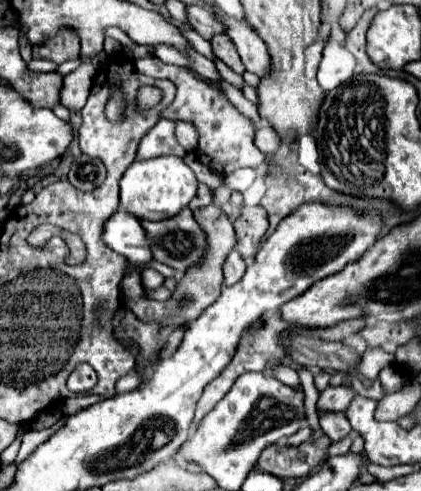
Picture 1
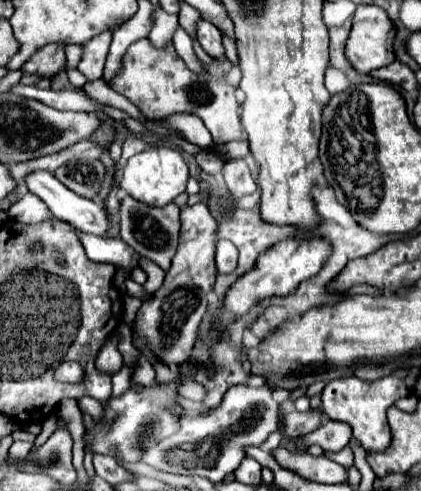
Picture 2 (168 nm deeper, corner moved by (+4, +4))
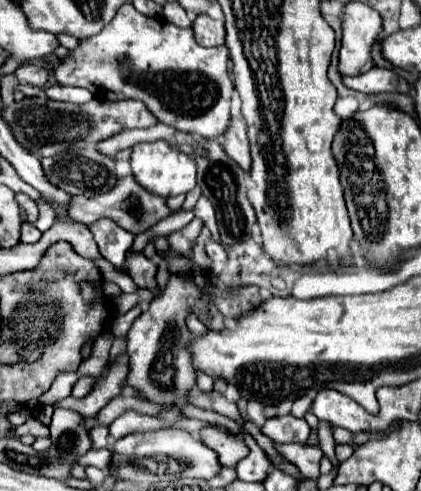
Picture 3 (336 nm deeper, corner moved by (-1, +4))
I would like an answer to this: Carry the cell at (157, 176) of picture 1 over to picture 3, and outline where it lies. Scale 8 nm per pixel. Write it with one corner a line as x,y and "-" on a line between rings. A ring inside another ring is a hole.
166,141
138,143
132,149
132,175
152,195
168,199
168,197
176,197
176,195
182,195
182,193
188,193
194,189
194,185
196,185
196,161
190,155
168,145

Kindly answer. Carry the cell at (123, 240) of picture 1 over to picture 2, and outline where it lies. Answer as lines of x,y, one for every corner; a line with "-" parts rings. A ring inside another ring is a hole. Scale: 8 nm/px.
49,171
27,173
25,183
31,193
35,193
39,199
47,203
47,207
57,219
67,221
75,225
77,229
99,235
99,237
103,237
105,231
111,227
111,221
103,205
69,191

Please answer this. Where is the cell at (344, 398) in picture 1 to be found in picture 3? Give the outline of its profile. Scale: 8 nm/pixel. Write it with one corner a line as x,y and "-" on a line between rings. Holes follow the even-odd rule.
282,415
268,419
262,431
276,443
304,443
310,435
310,425
306,423
306,419

